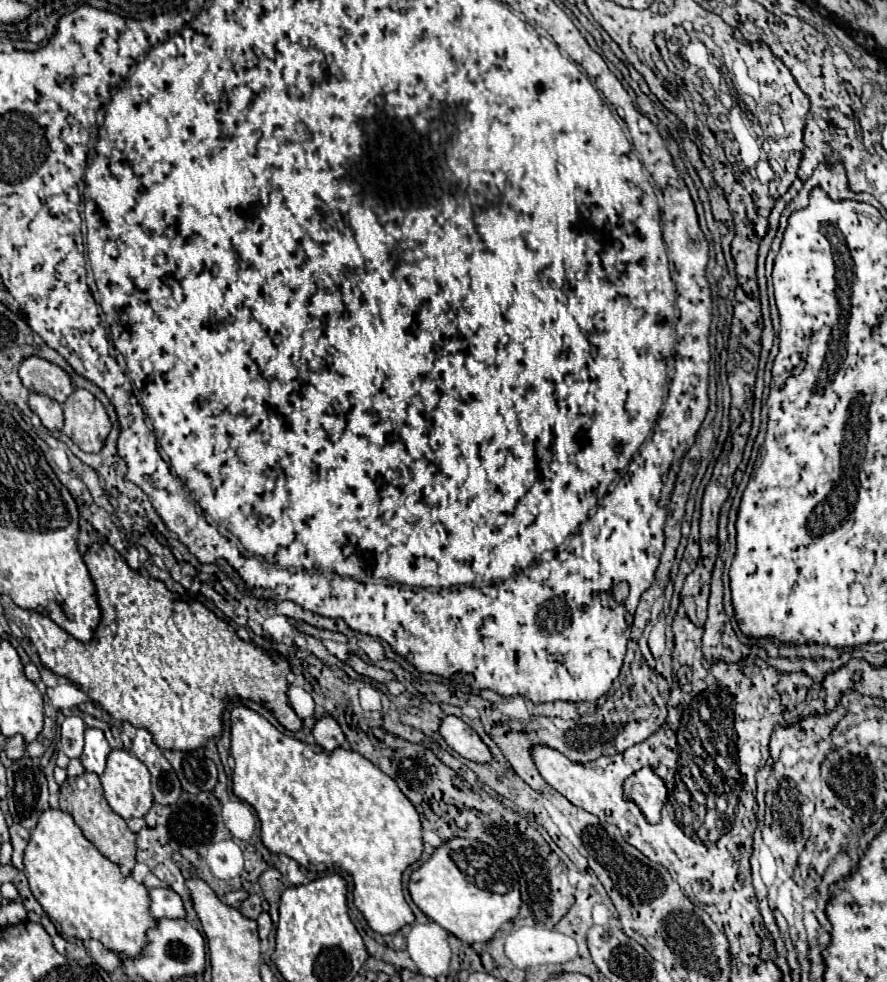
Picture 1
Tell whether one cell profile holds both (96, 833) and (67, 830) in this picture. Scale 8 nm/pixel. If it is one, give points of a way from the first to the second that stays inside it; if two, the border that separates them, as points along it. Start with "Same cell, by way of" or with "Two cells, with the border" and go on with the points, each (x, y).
Two cells, with the border (59, 809), (72, 816), (74, 822), (84, 833), (84, 836), (108, 860), (118, 864), (124, 876), (131, 875)

